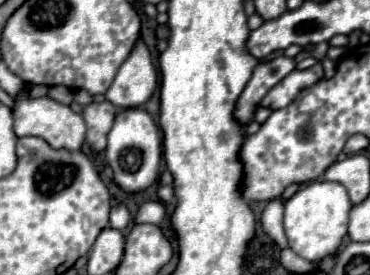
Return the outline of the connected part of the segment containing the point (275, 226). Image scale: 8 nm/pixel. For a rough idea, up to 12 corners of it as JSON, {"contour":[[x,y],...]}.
{"contour":[[270,200],[262,226],[280,248],[288,248],[282,228],[282,200]]}

